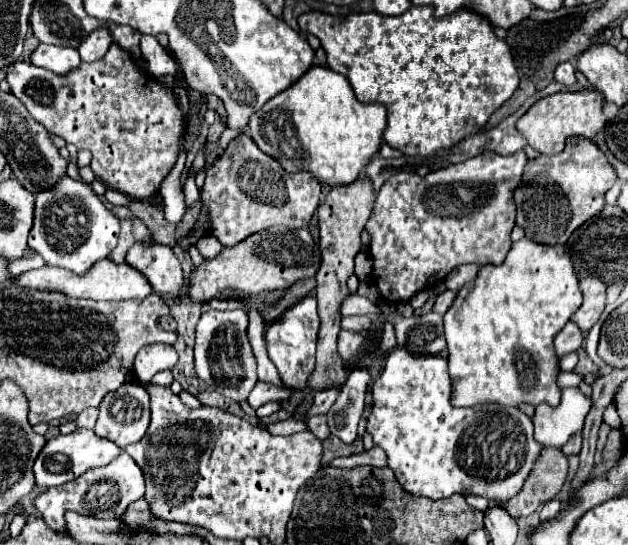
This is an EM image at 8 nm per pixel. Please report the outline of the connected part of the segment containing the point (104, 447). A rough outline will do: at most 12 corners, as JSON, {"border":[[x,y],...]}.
{"border":[[93,429],[47,441],[33,465],[43,489],[107,465],[121,451]]}

